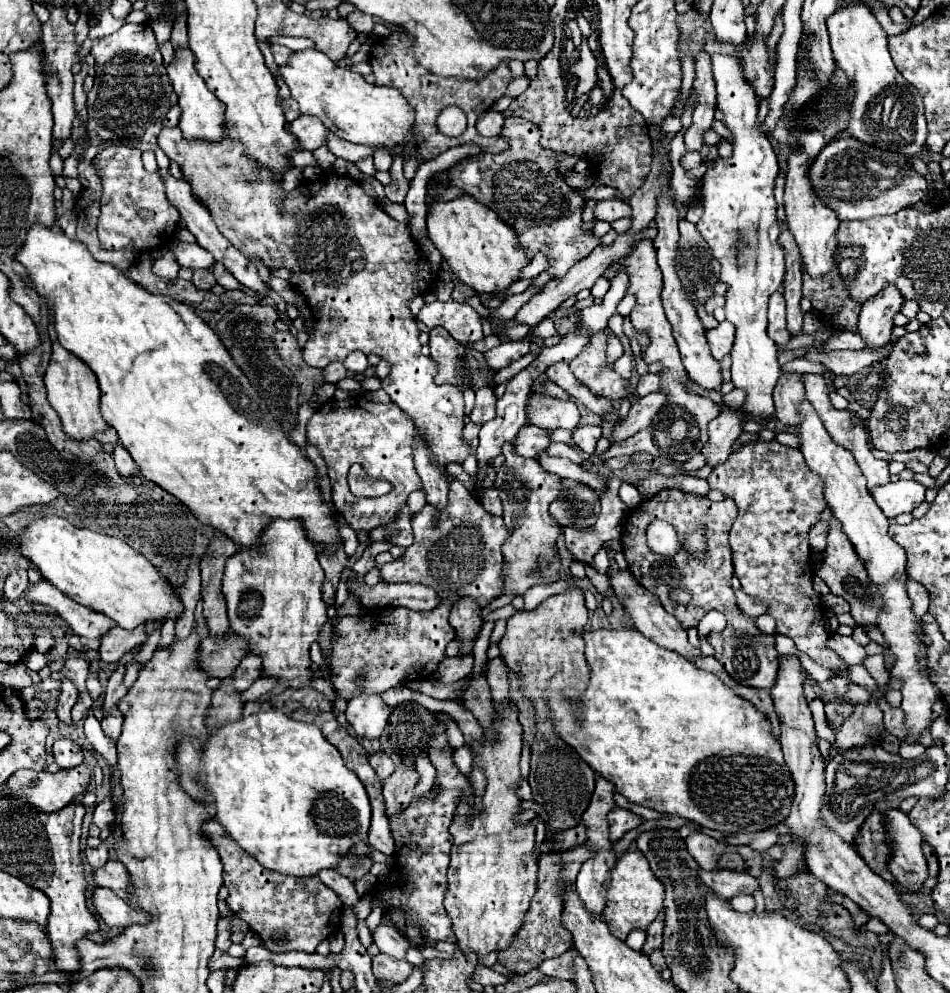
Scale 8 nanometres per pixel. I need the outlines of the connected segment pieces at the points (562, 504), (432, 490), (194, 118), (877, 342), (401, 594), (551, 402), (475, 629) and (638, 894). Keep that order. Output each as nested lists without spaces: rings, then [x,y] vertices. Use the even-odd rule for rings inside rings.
[[[575,484],[563,488],[561,496],[549,506],[549,514],[557,520],[559,526],[571,528],[591,528],[599,516],[601,502],[599,496],[585,484]]]
[[[415,436],[413,454],[415,454],[417,474],[421,476],[421,482],[423,482],[427,504],[433,504],[435,508],[443,508],[447,504],[449,484],[447,484],[443,472],[437,466],[431,464],[431,460],[429,460],[431,458],[431,452],[429,452],[429,448],[423,442],[421,436]]]
[[[183,46],[183,48],[175,48],[175,58],[167,68],[173,90],[179,96],[179,106],[181,106],[179,128],[183,130],[185,138],[203,138],[209,142],[219,142],[221,136],[225,136],[223,132],[225,106],[213,96],[213,92],[209,92],[209,88],[205,88],[205,82],[201,80],[201,76],[197,76],[197,70],[193,68],[193,64],[195,64],[193,52],[189,52],[189,48]]]
[[[893,284],[889,288],[883,288],[873,300],[867,300],[861,308],[859,314],[859,334],[861,338],[867,342],[867,348],[879,348],[883,344],[887,344],[891,340],[891,330],[893,330],[893,318],[895,314],[901,310],[905,298],[901,296],[901,292],[897,292],[897,288],[893,288]]]
[[[377,584],[375,588],[355,586],[353,592],[367,608],[401,606],[409,610],[433,610],[441,604],[441,596],[423,584]]]
[[[531,390],[529,400],[527,400],[527,418],[531,424],[539,428],[575,430],[581,416],[579,416],[579,408],[575,406],[575,402],[557,400],[553,396]]]
[[[463,596],[461,600],[451,604],[451,616],[449,622],[455,628],[455,640],[459,640],[459,654],[465,656],[473,652],[473,640],[481,632],[481,606],[469,596]]]
[[[629,852],[623,854],[615,868],[611,870],[611,882],[605,894],[605,912],[603,918],[609,924],[609,930],[615,938],[627,940],[631,930],[647,930],[647,926],[657,918],[659,910],[663,908],[663,898],[665,898],[665,886],[653,876],[649,862],[641,852]]]

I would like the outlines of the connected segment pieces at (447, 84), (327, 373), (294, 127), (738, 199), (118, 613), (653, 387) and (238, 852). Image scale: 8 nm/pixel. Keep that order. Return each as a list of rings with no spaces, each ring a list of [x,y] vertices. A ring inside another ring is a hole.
[[[399,30],[391,32],[383,42],[375,44],[371,54],[369,54],[369,64],[371,64],[371,70],[377,78],[375,84],[381,84],[381,86],[393,86],[397,90],[401,90],[401,94],[407,98],[407,102],[417,110],[417,122],[415,122],[415,132],[419,136],[419,152],[423,156],[423,160],[433,160],[437,158],[441,152],[445,152],[447,148],[451,146],[459,146],[463,142],[475,142],[479,146],[485,148],[485,152],[491,152],[491,154],[499,154],[507,148],[507,142],[505,140],[495,140],[495,138],[483,138],[477,134],[475,130],[475,120],[479,118],[479,114],[483,114],[485,110],[489,110],[493,106],[495,100],[499,100],[503,94],[505,94],[505,88],[509,86],[511,82],[511,72],[507,68],[507,64],[499,64],[489,76],[487,80],[479,80],[479,82],[469,82],[469,80],[463,80],[463,78],[443,78],[443,76],[435,76],[431,74],[429,70],[425,70],[421,64],[417,64],[411,56],[409,56],[409,50],[405,48],[405,40],[401,36]],[[445,106],[459,106],[465,114],[467,114],[467,130],[457,136],[457,138],[449,138],[449,136],[443,136],[437,126],[435,126],[435,120],[439,116],[439,112],[445,108]]]
[[[333,362],[323,370],[323,380],[329,384],[337,384],[339,380],[343,380],[347,376],[347,370],[341,362]]]
[[[299,116],[291,124],[287,124],[287,130],[297,138],[299,150],[315,150],[323,146],[325,134],[329,132],[317,116]]]
[[[713,54],[711,60],[717,84],[717,110],[721,110],[723,122],[735,138],[733,156],[717,160],[701,180],[701,202],[705,212],[697,228],[721,264],[721,282],[729,286],[725,294],[725,312],[727,320],[737,328],[731,350],[733,384],[747,392],[743,408],[751,418],[771,418],[775,416],[771,394],[781,376],[781,368],[777,362],[777,346],[767,336],[767,300],[781,286],[785,276],[783,246],[779,244],[781,228],[777,224],[777,202],[773,198],[773,182],[779,164],[769,140],[759,132],[759,126],[755,126],[755,90],[745,82],[739,58]]]
[[[45,516],[23,530],[19,546],[23,556],[27,556],[55,588],[79,604],[109,616],[123,630],[133,630],[147,622],[177,620],[183,612],[181,600],[169,580],[145,556],[119,538],[87,528],[79,530],[59,516]]]
[[[645,374],[639,378],[639,384],[637,384],[637,390],[635,390],[635,396],[641,398],[649,392],[657,392],[659,390],[659,376],[657,374]]]
[[[209,820],[203,826],[203,832],[211,840],[211,844],[215,846],[223,862],[223,882],[229,888],[227,904],[231,912],[247,922],[249,930],[253,930],[261,938],[261,944],[269,952],[273,954],[289,951],[313,953],[321,940],[329,938],[333,930],[339,930],[341,910],[343,910],[341,900],[317,876],[295,878],[295,876],[283,876],[279,872],[263,868],[215,820]],[[275,930],[283,930],[287,934],[287,940],[273,942],[271,932]]]

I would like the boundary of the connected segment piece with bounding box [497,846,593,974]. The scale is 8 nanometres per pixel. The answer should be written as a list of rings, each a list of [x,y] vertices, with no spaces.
[[[577,846],[573,850],[561,852],[561,854],[541,854],[539,856],[539,880],[537,880],[537,892],[531,900],[531,908],[525,914],[525,924],[523,928],[517,932],[513,944],[507,950],[497,952],[499,964],[507,966],[509,970],[517,972],[517,974],[527,974],[529,970],[537,968],[543,960],[547,958],[555,958],[559,954],[563,954],[565,950],[571,948],[571,936],[569,932],[561,926],[561,890],[565,888],[565,884],[573,884],[581,864],[591,858],[593,852],[589,852],[585,846]]]

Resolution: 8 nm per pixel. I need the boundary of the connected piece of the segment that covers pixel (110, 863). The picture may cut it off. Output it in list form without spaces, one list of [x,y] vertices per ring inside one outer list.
[[[107,860],[105,866],[101,866],[97,870],[93,868],[93,876],[95,876],[95,886],[109,888],[109,890],[117,892],[121,898],[127,898],[125,888],[129,882],[129,874],[119,860]]]

